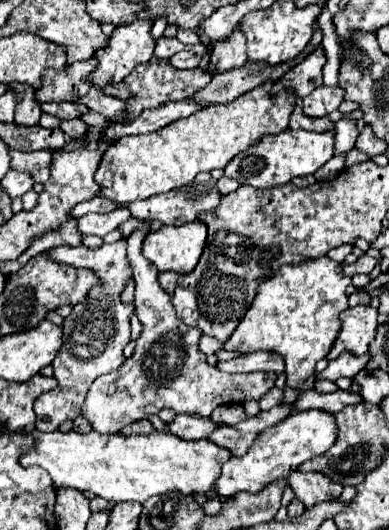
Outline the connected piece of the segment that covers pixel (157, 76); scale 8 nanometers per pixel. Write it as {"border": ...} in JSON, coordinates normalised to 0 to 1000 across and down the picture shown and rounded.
{"border":[[[391,106],[386,117],[344,128],[344,136],[334,136],[314,155],[278,162],[267,174],[319,189],[324,200],[334,200],[334,215],[324,215],[324,223],[344,223],[344,215],[360,215],[375,204],[406,204],[442,189],[478,189],[509,170],[519,170],[535,155],[540,155],[540,140],[530,132],[514,128],[458,132],[432,113],[406,113],[401,106]]]}

